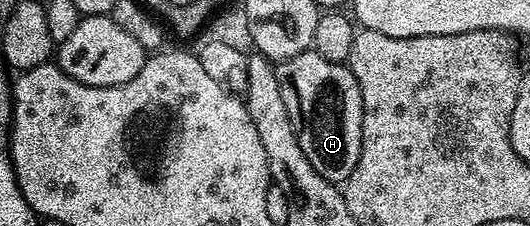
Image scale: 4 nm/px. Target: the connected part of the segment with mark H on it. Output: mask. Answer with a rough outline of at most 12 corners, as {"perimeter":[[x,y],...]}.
{"perimeter":[[280,62],[303,155],[343,183],[359,163],[363,99],[348,64]]}

